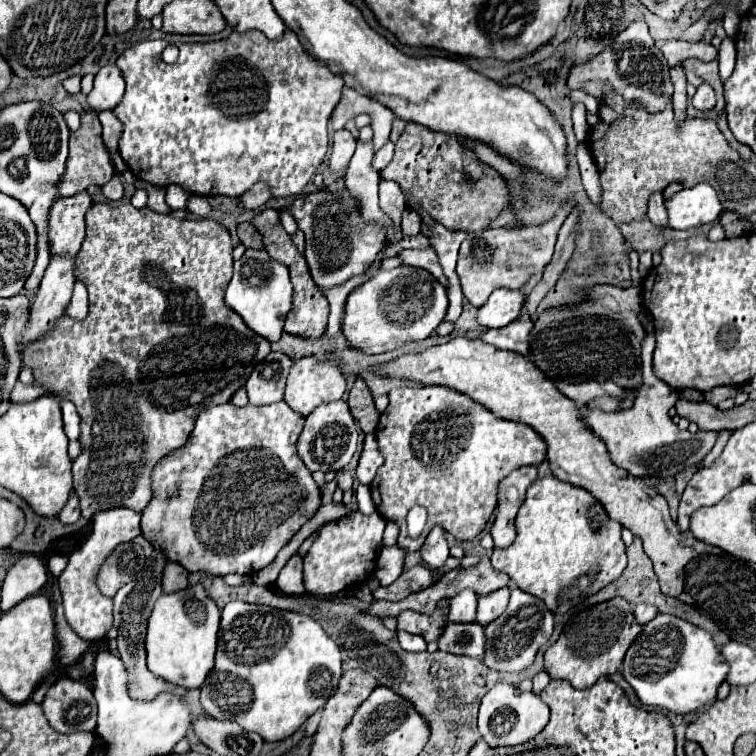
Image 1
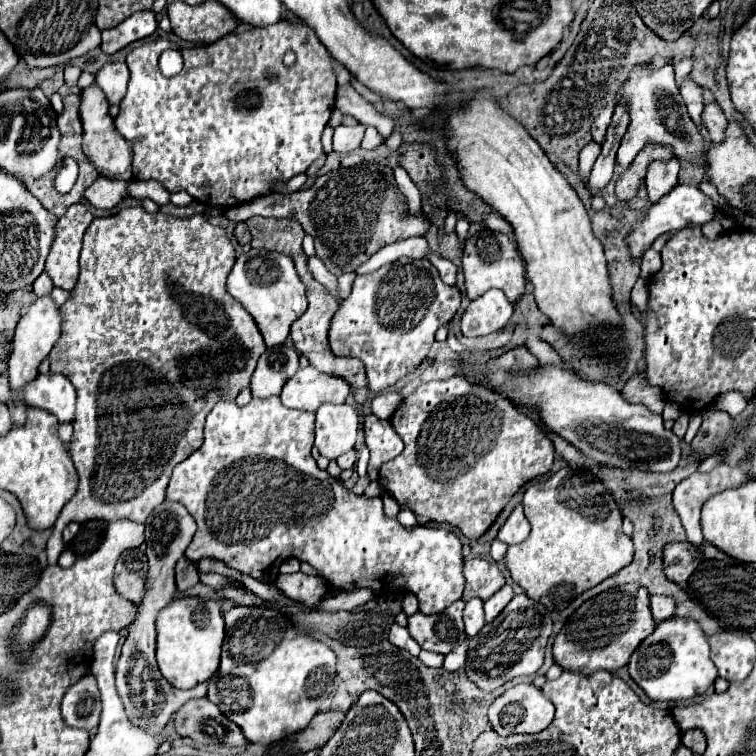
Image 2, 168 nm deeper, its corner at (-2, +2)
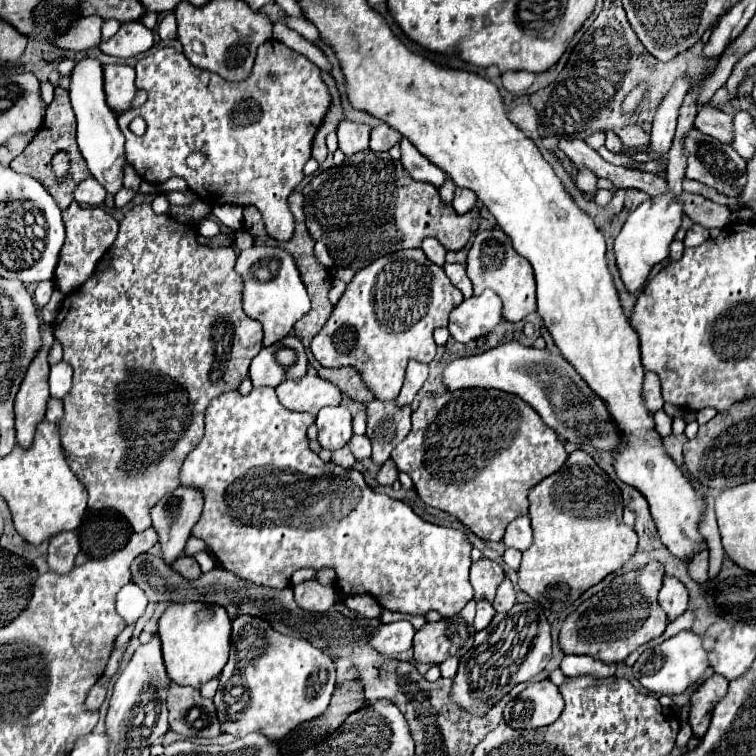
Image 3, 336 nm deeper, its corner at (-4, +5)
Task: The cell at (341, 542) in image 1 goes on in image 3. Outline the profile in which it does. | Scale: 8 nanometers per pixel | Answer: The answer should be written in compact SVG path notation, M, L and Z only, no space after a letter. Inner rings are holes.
M257 387L253 389L249 395L239 395L239 391L227 391L219 397L215 397L207 411L205 411L205 433L199 441L199 445L187 455L185 463L183 463L183 469L181 469L181 483L183 485L193 485L193 487L199 487L205 495L205 507L203 507L203 513L201 513L201 519L197 521L197 525L193 527L193 535L203 539L207 543L207 549L215 555L215 559L221 563L223 569L243 577L245 581L251 581L251 583L257 583L257 585L265 585L265 587L273 587L273 589L285 589L291 585L291 575L301 569L301 567L311 567L311 569L325 569L325 567L331 567L335 569L337 577L335 577L335 585L345 593L345 595L359 595L359 593L367 593L371 597L377 599L377 603L383 607L383 609L389 609L389 611L401 611L401 613L409 613L409 615L425 615L427 611L439 611L443 617L451 617L451 615L457 615L471 599L473 599L473 587L469 583L469 567L471 567L471 549L473 545L469 543L467 535L461 531L461 529L453 529L453 527L441 527L441 525L435 525L435 523L429 523L429 521L423 521L405 501L399 501L399 499L391 499L389 495L381 495L381 493L375 493L367 483L365 483L365 477L361 471L357 469L343 469L335 463L323 463L319 459L317 453L313 453L309 449L309 441L307 441L307 427L315 421L313 415L309 413L295 413L295 411L289 411L285 409L277 395L275 395L275 389L271 387ZM261 483L261 485L259 485ZM257 485L257 487L255 487ZM273 485L275 489L273 489ZM253 487L253 489L249 489ZM249 489L249 491L247 491ZM283 491L283 501L275 501L275 493ZM251 497L253 503L245 505L243 499ZM239 501L239 505L237 505ZM235 505L235 507L233 507ZM257 511L257 513L255 513ZM287 511L285 515L293 513L297 515L297 521L293 519L293 515L281 519L281 513ZM297 511L297 513L295 513ZM297 525L297 527L295 527Z

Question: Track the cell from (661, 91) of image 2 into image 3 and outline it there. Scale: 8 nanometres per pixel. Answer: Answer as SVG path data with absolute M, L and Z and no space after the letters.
M695 127L685 137L685 155L687 155L687 177L699 183L705 183L727 197L739 197L747 183L747 161L731 145L723 145L713 137L699 133Z

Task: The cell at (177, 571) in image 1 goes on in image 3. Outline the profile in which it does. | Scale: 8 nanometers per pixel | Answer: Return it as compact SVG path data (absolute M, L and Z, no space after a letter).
M181 555L179 559L175 559L175 561L171 563L171 567L173 567L173 571L177 571L179 575L183 575L185 579L195 579L195 577L201 575L201 569L199 569L197 561L195 561L193 557L189 557L189 555Z

